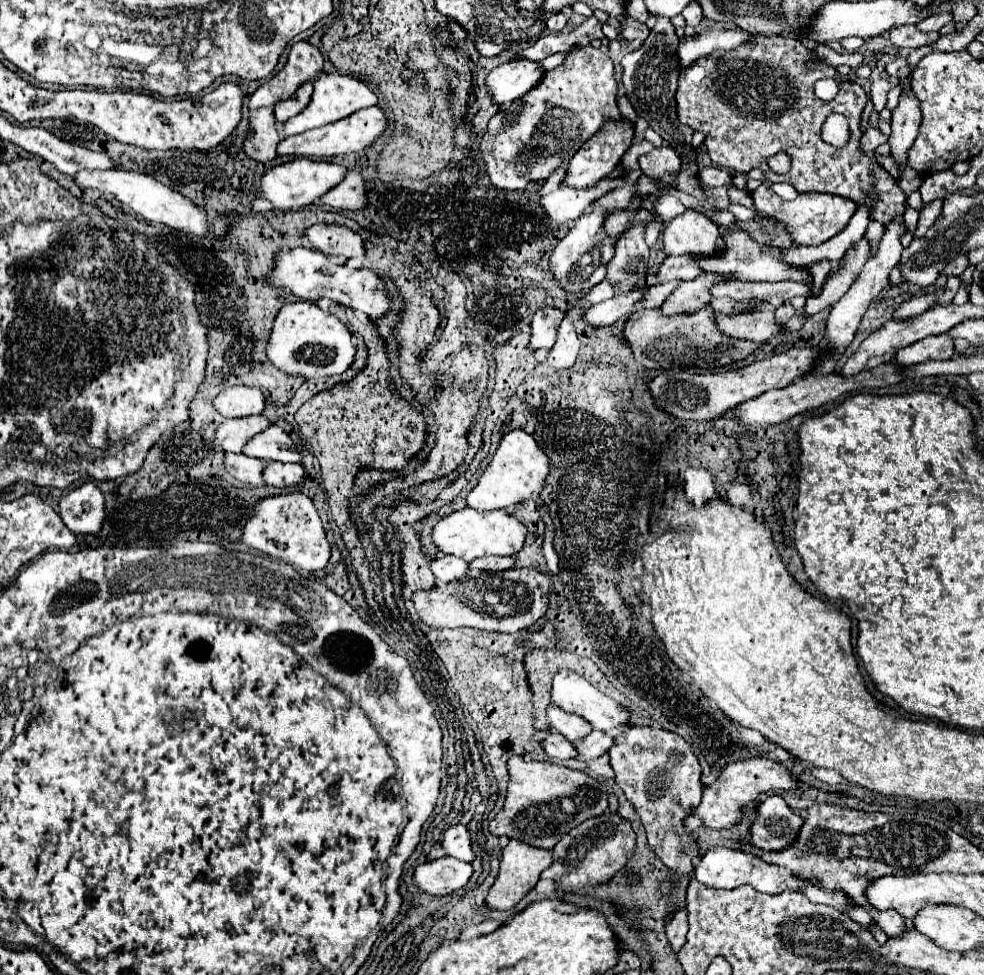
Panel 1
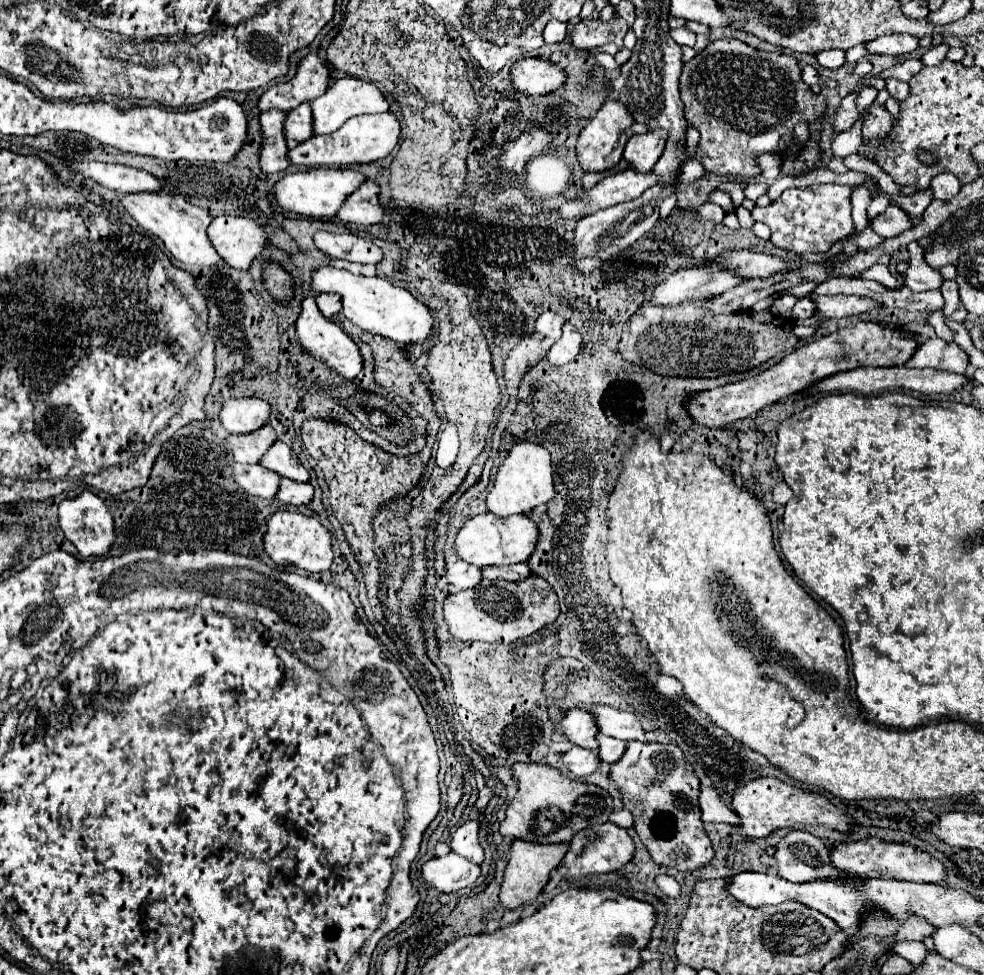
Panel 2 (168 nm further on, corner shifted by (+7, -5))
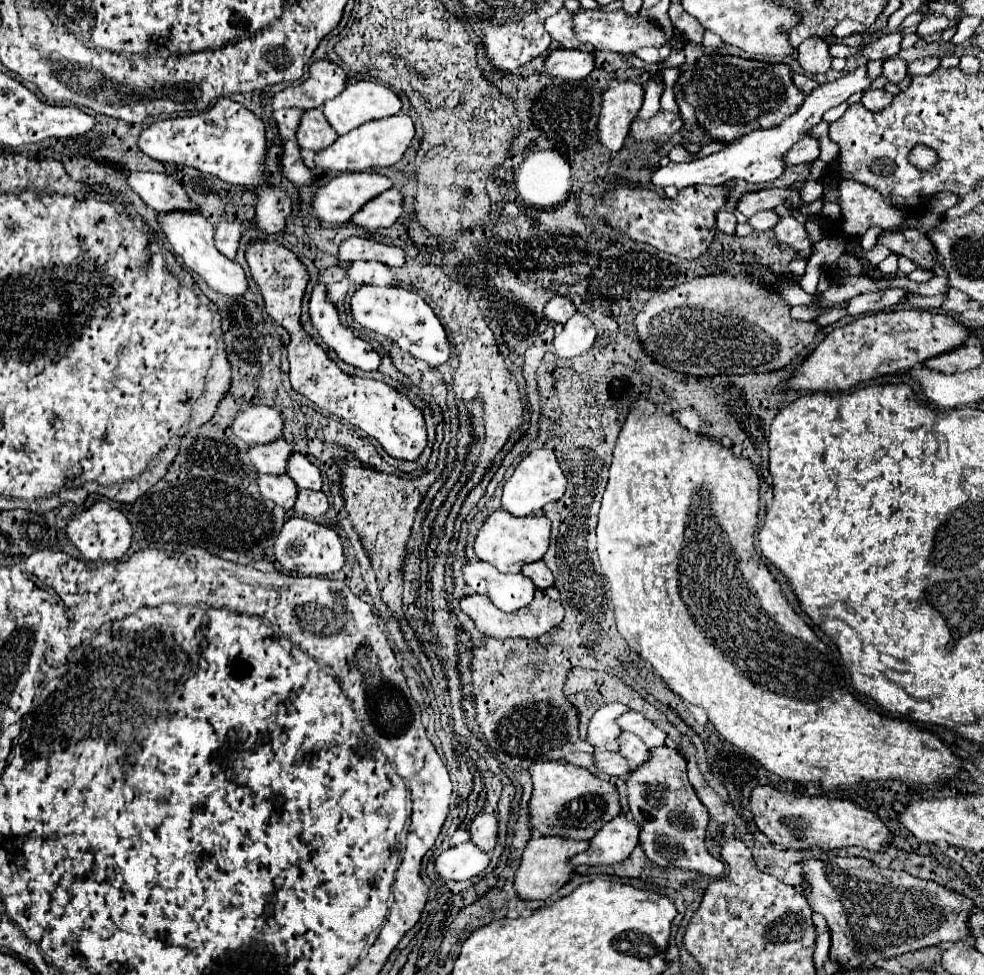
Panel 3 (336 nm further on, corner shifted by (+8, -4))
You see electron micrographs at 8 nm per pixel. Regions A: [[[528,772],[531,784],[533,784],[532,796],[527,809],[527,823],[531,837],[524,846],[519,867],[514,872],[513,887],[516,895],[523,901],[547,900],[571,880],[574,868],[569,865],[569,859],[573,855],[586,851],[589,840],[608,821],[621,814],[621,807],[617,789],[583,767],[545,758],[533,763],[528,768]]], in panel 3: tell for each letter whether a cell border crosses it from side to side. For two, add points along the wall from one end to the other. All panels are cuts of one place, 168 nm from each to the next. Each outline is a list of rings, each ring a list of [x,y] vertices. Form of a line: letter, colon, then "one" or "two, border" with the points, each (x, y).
A: two, border (531, 836), (559, 835), (588, 840)

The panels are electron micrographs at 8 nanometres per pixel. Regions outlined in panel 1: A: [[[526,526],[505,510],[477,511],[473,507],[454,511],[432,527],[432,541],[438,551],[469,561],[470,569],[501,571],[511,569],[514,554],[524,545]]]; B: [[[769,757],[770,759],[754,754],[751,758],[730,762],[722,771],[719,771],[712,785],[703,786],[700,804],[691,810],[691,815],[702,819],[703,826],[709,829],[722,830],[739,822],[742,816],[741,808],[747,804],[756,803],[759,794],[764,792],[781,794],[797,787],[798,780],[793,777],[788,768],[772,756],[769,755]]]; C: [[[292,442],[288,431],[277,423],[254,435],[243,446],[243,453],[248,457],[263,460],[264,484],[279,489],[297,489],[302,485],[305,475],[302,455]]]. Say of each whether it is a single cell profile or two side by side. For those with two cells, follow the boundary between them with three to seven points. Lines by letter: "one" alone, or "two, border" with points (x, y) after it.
A: two, border (512, 556), (486, 555), (476, 557), (469, 562)
B: one
C: two, border (263, 461), (282, 462), (300, 463)

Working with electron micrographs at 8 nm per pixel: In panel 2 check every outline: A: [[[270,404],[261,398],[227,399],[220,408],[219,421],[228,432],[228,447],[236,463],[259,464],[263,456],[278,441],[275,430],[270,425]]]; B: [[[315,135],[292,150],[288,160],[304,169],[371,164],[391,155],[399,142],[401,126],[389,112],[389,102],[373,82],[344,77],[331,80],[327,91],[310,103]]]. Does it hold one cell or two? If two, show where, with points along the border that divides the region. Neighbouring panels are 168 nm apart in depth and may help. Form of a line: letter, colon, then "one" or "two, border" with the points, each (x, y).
A: two, border (269, 423), (265, 423), (249, 433), (228, 435)
B: two, border (387, 111), (354, 115), (335, 131), (315, 135)

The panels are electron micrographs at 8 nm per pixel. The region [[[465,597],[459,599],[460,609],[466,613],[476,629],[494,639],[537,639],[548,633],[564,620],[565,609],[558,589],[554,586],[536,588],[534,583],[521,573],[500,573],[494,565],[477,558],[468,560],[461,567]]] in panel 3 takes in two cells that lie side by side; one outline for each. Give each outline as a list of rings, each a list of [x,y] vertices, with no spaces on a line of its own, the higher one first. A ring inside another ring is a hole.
[[[477,558],[468,560],[461,567],[461,572],[465,596],[487,595],[498,609],[505,612],[517,611],[529,605],[537,589],[525,575],[500,573],[491,563]]]
[[[554,586],[544,589],[537,588],[529,605],[512,612],[505,612],[498,609],[487,595],[467,595],[459,599],[458,605],[460,609],[474,621],[476,629],[480,631],[482,635],[500,640],[509,638],[537,639],[537,637],[545,635],[550,629],[560,624],[565,617],[565,609],[562,605],[561,595]]]

